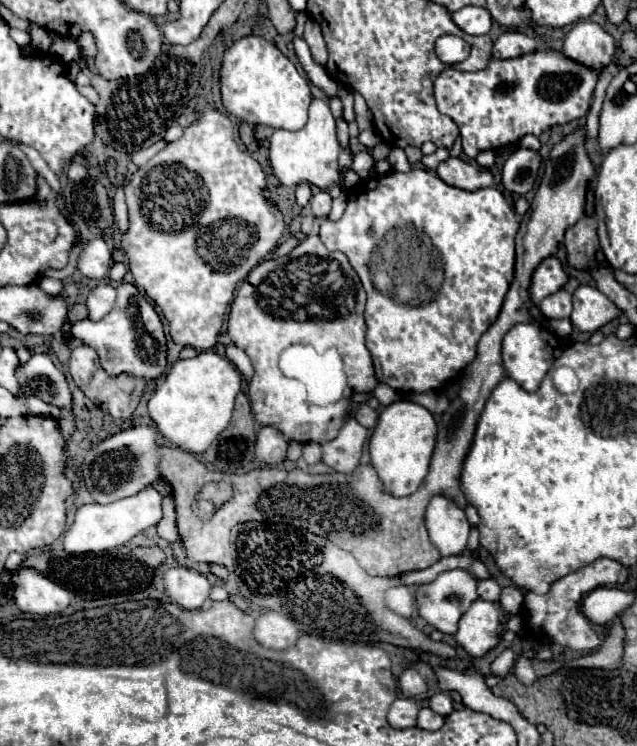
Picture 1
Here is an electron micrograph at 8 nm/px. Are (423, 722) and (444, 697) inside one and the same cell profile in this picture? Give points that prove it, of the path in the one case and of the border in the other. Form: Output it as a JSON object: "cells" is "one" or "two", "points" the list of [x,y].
{"cells":"two","points":[[426,703],[428,707],[431,708],[431,710],[434,710],[435,712],[437,712],[437,714],[440,714],[441,716],[445,717]]}

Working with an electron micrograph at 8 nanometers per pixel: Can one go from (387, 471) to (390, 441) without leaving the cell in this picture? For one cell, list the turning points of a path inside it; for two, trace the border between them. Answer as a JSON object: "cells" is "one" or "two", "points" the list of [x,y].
{"cells":"one","points":[[386,456]]}

